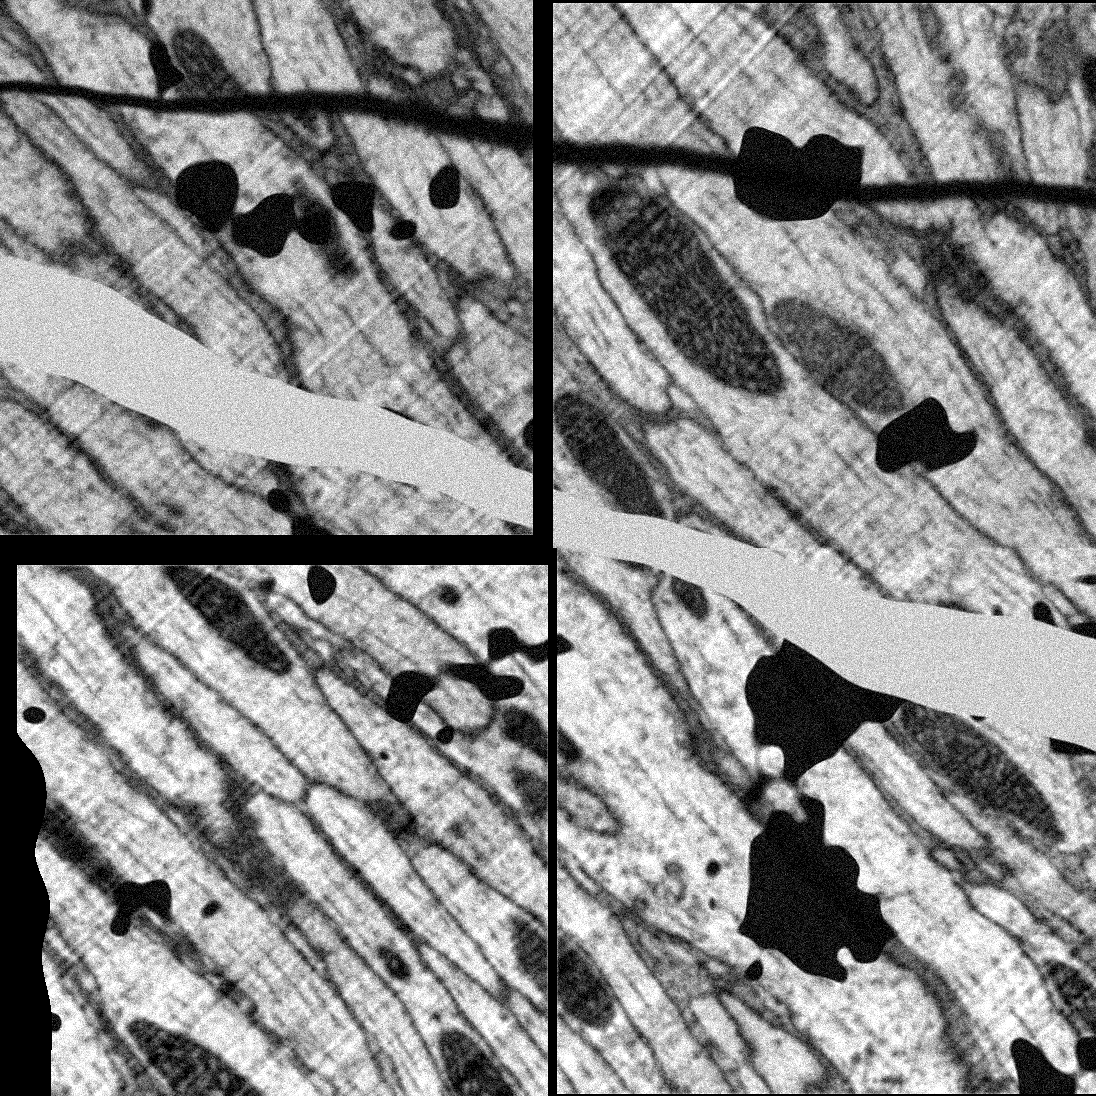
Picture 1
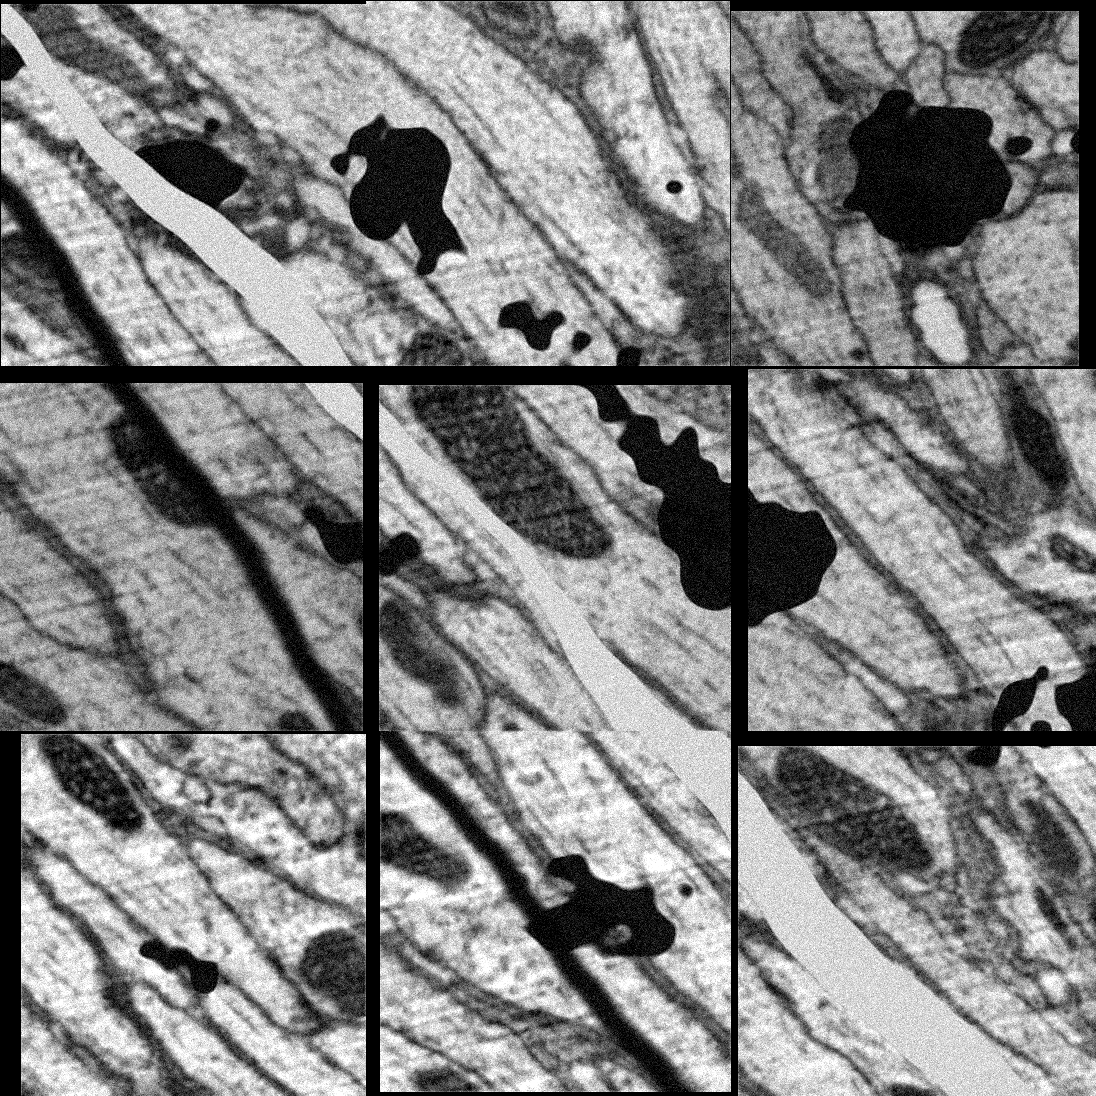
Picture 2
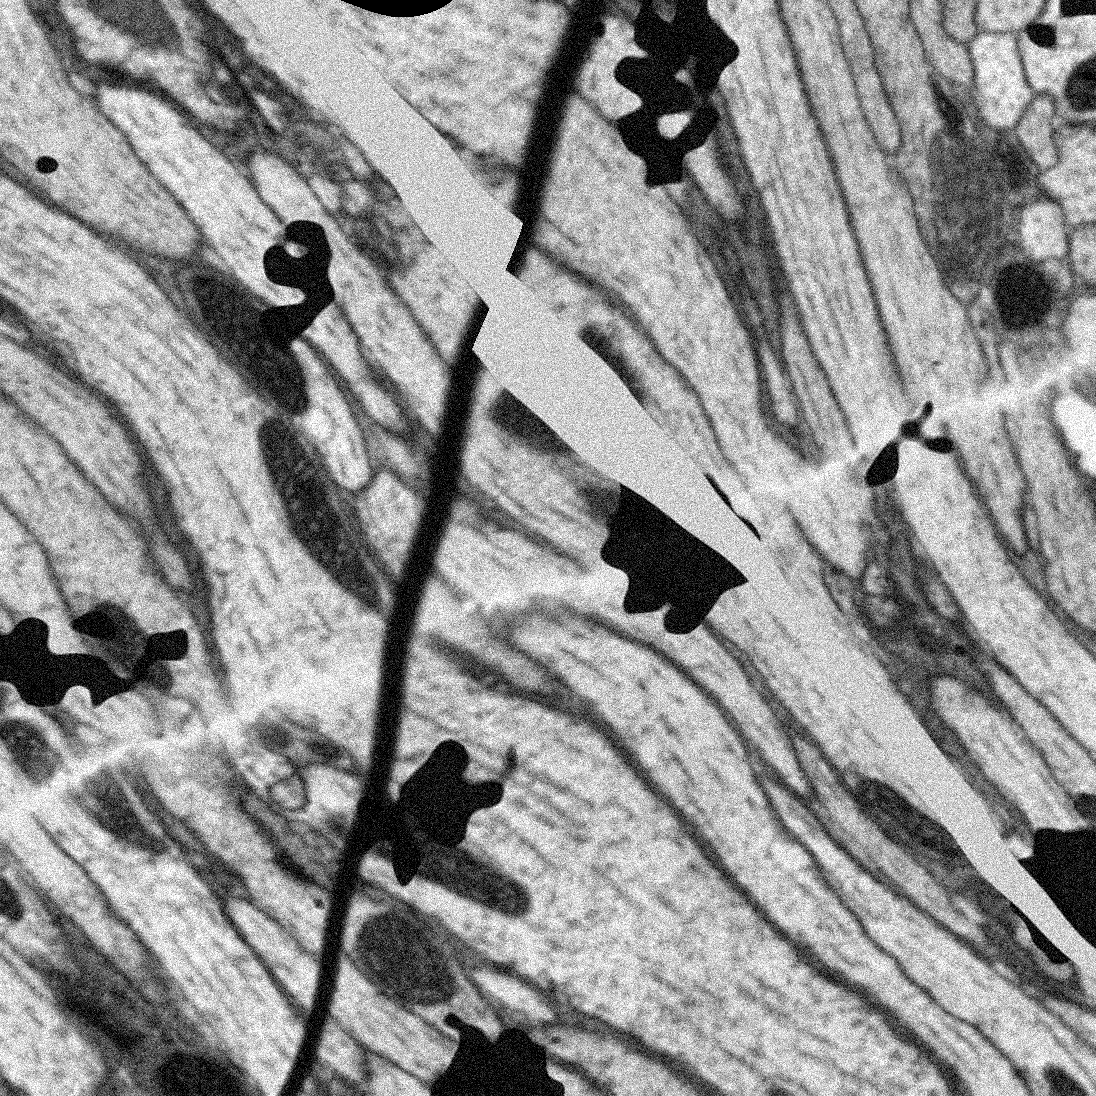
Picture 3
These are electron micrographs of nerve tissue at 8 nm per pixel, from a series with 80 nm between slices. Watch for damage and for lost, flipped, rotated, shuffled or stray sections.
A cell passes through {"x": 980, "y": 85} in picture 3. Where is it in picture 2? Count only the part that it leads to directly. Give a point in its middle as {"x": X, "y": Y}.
{"x": 898, "y": 42}

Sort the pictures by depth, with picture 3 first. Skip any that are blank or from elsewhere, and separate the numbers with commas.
3, 2, 1

